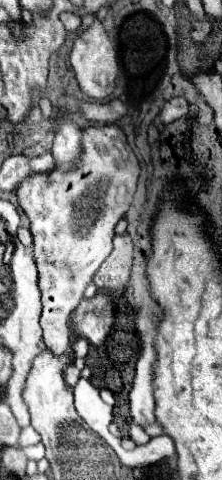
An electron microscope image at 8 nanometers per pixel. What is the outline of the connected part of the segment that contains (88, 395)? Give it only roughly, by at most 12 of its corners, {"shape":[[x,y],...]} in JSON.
{"shape":[[89,379],[73,389],[75,409],[103,439],[113,437],[113,409]]}

